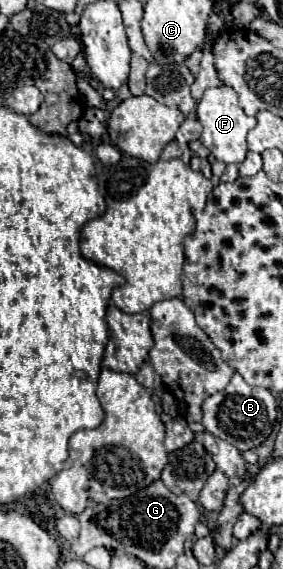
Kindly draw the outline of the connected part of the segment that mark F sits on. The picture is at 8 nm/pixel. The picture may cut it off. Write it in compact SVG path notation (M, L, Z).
M219 85L215 89L207 89L203 99L197 105L197 119L203 125L201 143L215 155L221 163L241 163L247 155L247 133L255 127L255 117L247 117L239 105L237 93L227 87Z

